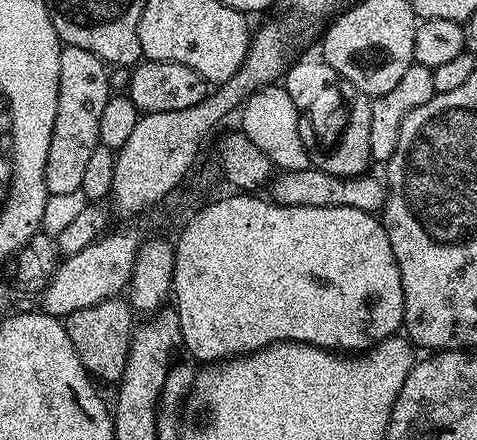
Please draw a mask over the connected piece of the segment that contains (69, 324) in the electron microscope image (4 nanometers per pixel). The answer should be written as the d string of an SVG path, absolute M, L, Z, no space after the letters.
M127 299L103 300L94 306L74 310L74 314L70 314L64 320L64 328L70 334L70 342L74 342L74 350L89 376L95 378L101 385L115 385L120 381L126 370L134 331L134 313Z

